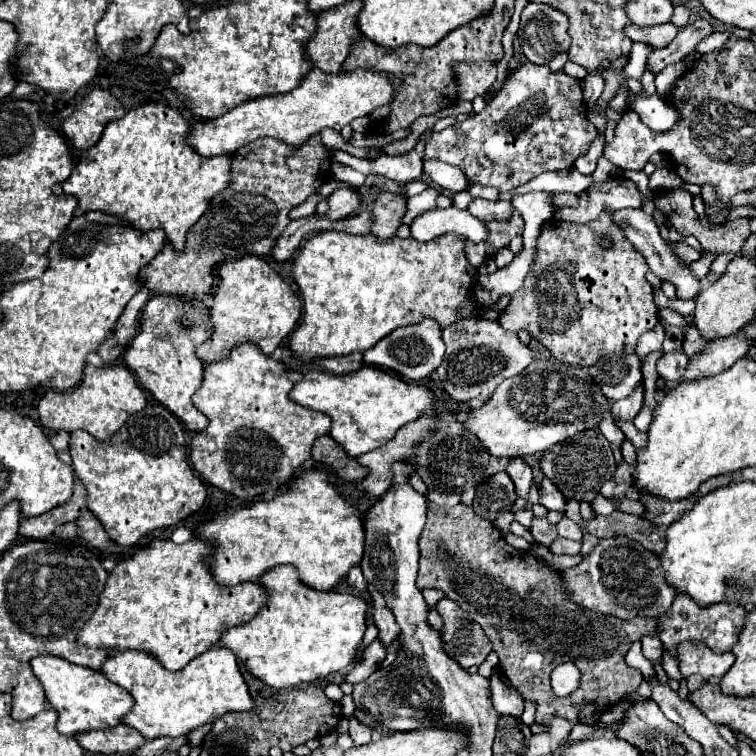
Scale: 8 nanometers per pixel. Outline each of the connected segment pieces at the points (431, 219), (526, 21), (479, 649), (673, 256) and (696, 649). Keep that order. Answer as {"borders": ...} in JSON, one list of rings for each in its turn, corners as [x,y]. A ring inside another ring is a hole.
{"borders":[[[[459,207],[431,209],[411,223],[411,237],[419,241],[429,241],[443,233],[457,233],[471,243],[483,243],[489,237],[487,225]]],[[[529,3],[521,13],[521,25],[517,31],[517,39],[519,39],[521,51],[525,53],[525,57],[537,65],[537,43],[541,43],[543,55],[549,53],[547,57],[553,57],[553,49],[555,49],[555,53],[563,53],[569,49],[567,29],[569,29],[569,17],[565,13],[561,13],[559,9],[555,9],[553,5],[547,5],[547,3]]],[[[447,597],[437,603],[437,611],[445,621],[443,641],[447,655],[451,655],[463,669],[481,665],[491,653],[491,641],[485,637],[483,629],[477,623],[469,623],[463,617],[461,607]]],[[[619,209],[619,211],[613,211],[611,213],[611,219],[613,223],[617,223],[625,235],[625,239],[645,257],[649,269],[661,277],[661,279],[667,279],[669,283],[675,285],[677,289],[677,299],[695,299],[697,293],[701,291],[701,279],[697,275],[693,275],[691,267],[685,267],[681,263],[681,259],[677,257],[677,253],[671,249],[671,243],[665,241],[659,233],[659,227],[655,223],[655,219],[651,215],[647,215],[643,209]]],[[[681,643],[679,645],[679,671],[687,679],[691,675],[701,675],[705,681],[721,679],[731,665],[735,663],[735,655],[727,653],[713,653],[703,643]]]]}

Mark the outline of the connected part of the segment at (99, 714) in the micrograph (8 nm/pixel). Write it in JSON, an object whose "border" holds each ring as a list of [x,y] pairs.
{"border":[[[35,657],[31,661],[33,673],[45,687],[49,703],[59,711],[57,731],[63,735],[79,735],[85,731],[107,731],[121,723],[121,719],[133,709],[133,697],[129,691],[109,681],[101,671],[93,671],[81,665],[73,665],[61,657]]]}

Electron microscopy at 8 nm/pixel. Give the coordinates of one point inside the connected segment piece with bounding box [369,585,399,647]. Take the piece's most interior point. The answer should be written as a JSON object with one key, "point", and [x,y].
{"point":[388,630]}

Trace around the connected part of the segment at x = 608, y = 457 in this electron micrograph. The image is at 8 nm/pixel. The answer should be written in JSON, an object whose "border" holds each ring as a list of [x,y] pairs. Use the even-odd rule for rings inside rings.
{"border":[[[599,429],[573,435],[571,439],[567,439],[567,443],[559,443],[559,447],[545,451],[539,467],[543,475],[547,475],[555,483],[555,487],[563,493],[565,499],[577,499],[577,501],[593,501],[599,495],[601,485],[615,475],[611,445],[599,433]]]}

